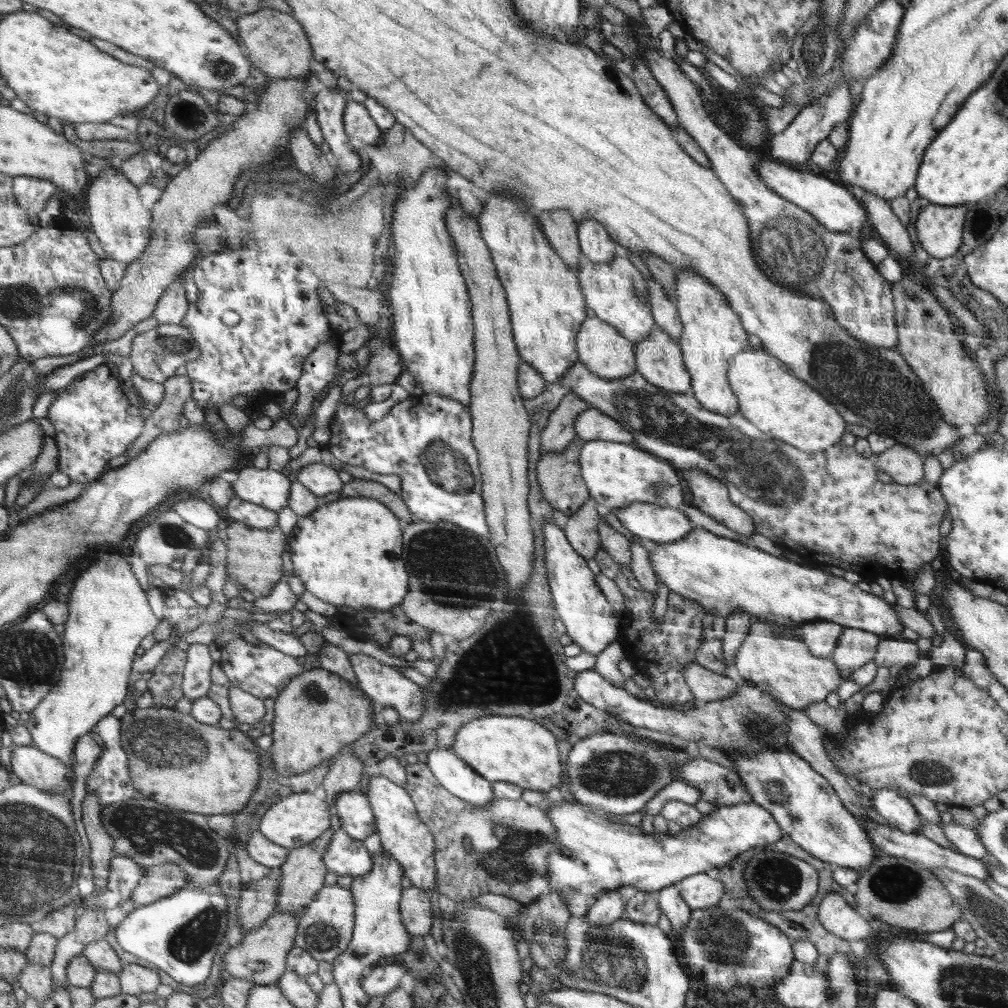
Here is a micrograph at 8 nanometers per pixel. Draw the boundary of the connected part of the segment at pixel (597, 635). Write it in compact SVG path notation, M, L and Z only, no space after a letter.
M554 522L544 526L545 561L551 591L555 599L555 609L559 611L559 618L566 627L567 635L575 644L580 646L582 653L598 655L616 640L618 634L618 618L614 616L612 606L598 590L594 582L592 570L586 566L583 555L578 554L571 545L566 533Z

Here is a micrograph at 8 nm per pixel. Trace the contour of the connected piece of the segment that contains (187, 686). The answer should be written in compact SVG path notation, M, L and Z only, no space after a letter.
M194 644L189 648L187 671L185 674L184 691L187 698L196 702L208 697L210 690L215 688L212 682L212 668L216 660L212 658L208 644Z

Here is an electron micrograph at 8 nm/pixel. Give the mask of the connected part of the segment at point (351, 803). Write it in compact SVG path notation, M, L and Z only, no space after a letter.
M348 791L337 795L333 813L335 822L342 830L361 841L376 831L378 823L375 821L371 801L366 794Z

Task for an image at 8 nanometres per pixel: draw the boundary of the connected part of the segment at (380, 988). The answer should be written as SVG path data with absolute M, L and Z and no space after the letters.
M389 962L384 966L376 967L364 977L363 987L368 1000L372 996L384 994L386 996L389 992L392 992L400 984L402 976L406 973L406 968L402 963Z

